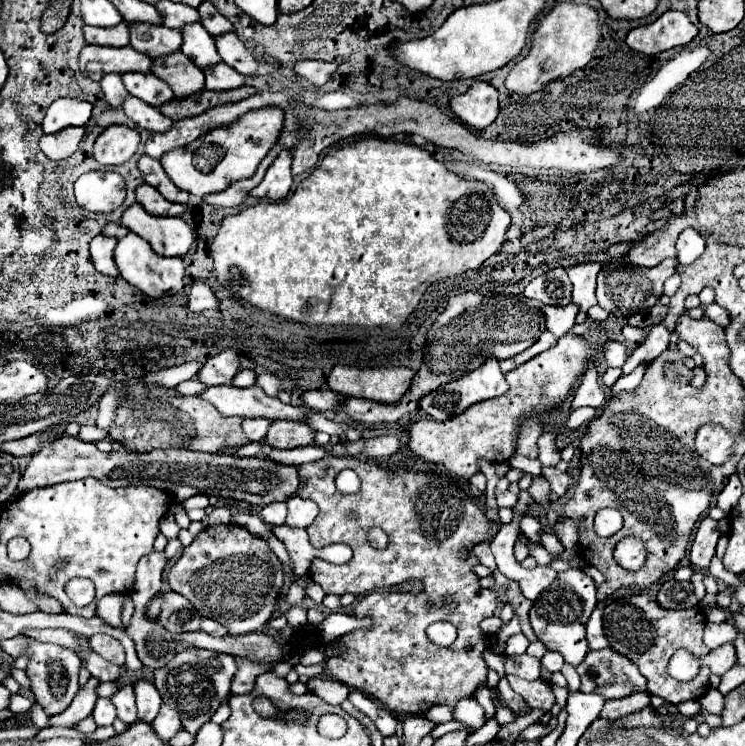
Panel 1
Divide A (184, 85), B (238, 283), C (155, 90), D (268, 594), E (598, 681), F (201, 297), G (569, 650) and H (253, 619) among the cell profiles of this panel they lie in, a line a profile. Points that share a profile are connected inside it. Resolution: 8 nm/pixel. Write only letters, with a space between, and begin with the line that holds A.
A
B
C
D H
E
F
G

